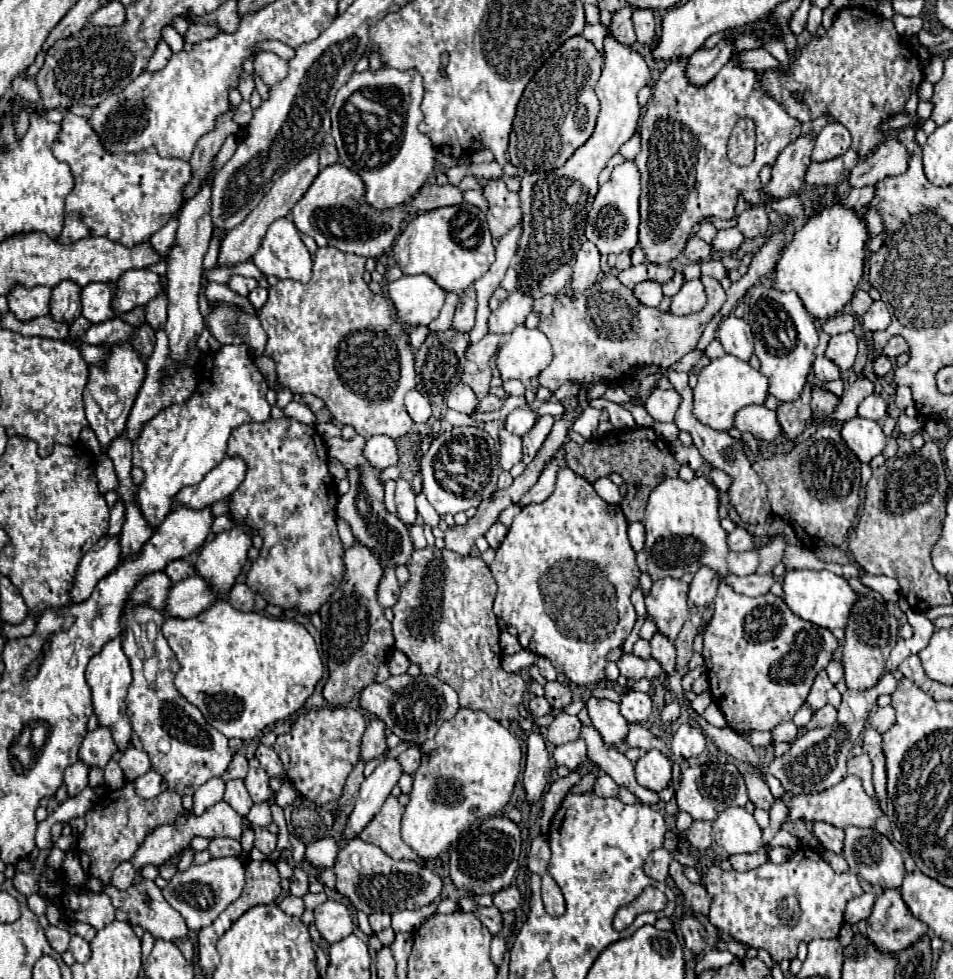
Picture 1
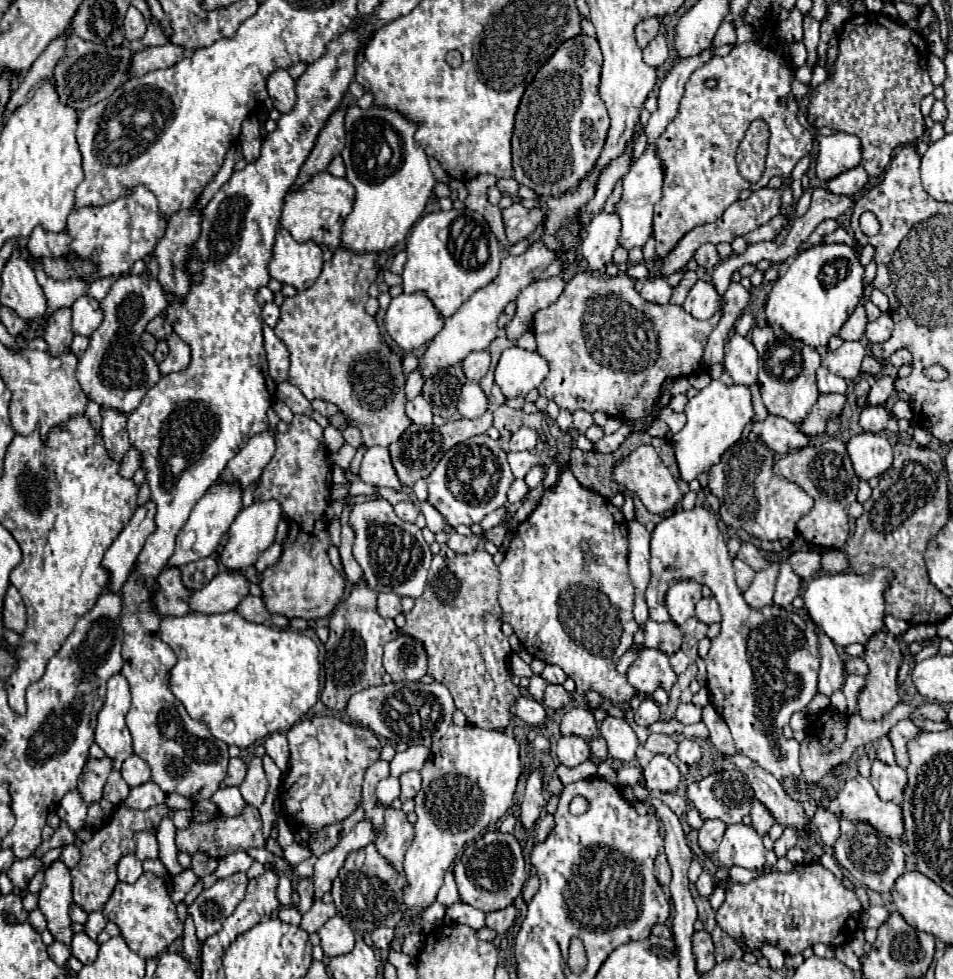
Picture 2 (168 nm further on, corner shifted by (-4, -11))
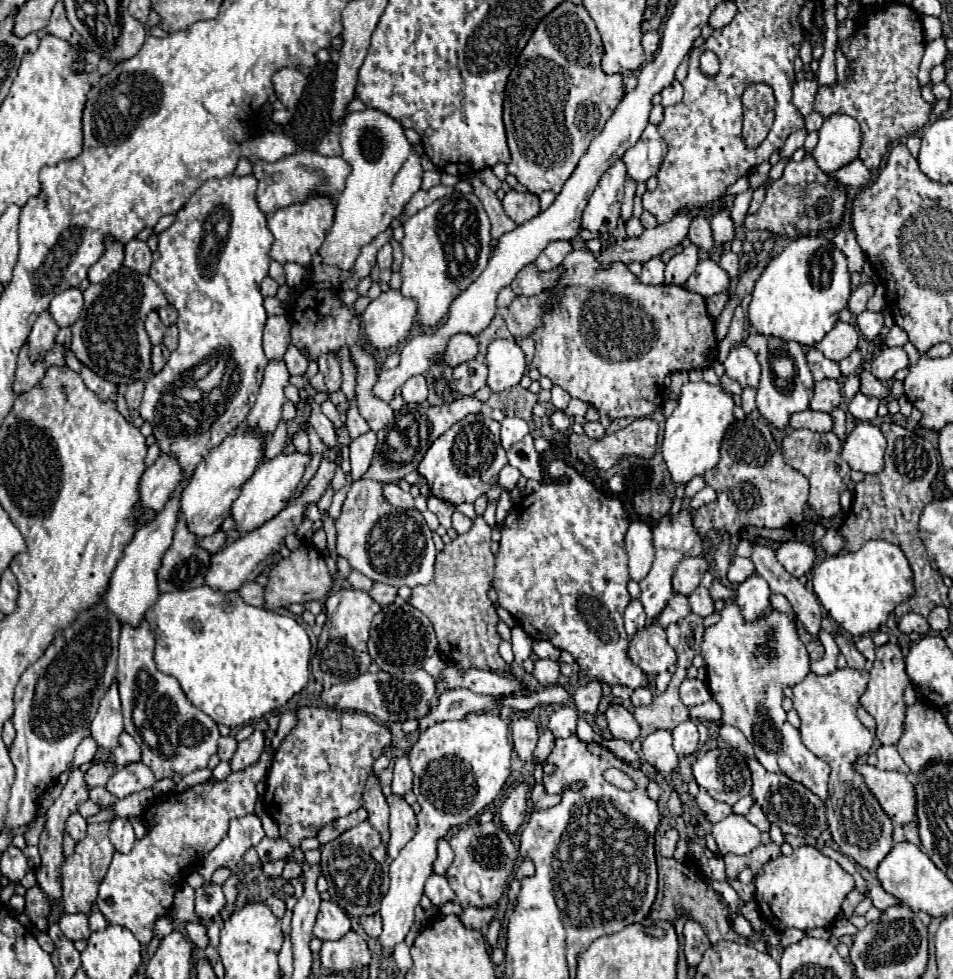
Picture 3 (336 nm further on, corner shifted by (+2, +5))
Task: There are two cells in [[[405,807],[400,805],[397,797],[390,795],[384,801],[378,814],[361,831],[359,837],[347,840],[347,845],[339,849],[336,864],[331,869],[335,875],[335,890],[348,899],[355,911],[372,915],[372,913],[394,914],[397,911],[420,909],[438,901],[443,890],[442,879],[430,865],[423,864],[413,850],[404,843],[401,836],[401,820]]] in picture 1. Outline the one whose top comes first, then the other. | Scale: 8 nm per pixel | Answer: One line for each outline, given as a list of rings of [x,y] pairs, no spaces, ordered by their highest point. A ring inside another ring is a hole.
[[[390,795],[384,801],[378,814],[361,831],[359,838],[376,845],[394,860],[411,860],[421,862],[413,850],[404,843],[401,836],[401,820],[405,807],[400,805],[397,797]]]
[[[362,838],[347,840],[347,845],[339,849],[336,864],[331,869],[335,875],[335,890],[348,899],[355,911],[372,915],[372,913],[394,914],[397,911],[420,909],[438,901],[443,890],[442,879],[432,870],[430,865],[411,860],[394,860],[388,857],[380,847],[371,845]]]

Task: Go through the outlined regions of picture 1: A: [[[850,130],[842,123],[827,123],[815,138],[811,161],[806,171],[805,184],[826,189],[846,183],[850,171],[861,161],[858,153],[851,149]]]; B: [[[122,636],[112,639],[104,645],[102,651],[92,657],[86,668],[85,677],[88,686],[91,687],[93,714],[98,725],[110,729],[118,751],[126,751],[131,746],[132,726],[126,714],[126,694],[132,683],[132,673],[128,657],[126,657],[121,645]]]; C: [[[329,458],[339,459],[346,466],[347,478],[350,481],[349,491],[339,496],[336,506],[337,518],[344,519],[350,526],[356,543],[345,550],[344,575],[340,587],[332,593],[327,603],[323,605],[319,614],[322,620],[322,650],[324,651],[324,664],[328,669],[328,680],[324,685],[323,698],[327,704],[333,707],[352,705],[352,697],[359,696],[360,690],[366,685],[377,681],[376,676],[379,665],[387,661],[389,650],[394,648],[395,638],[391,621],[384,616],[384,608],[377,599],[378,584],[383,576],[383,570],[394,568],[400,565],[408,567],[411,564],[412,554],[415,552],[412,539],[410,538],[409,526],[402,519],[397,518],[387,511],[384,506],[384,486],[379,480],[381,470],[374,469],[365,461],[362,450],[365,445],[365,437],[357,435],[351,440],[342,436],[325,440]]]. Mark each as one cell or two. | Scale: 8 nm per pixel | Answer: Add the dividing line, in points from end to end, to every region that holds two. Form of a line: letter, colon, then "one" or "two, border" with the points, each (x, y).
A: two, border (850, 149), (834, 158), (813, 162)
B: one
C: two, border (356, 542), (359, 542), (366, 548), (383, 569)

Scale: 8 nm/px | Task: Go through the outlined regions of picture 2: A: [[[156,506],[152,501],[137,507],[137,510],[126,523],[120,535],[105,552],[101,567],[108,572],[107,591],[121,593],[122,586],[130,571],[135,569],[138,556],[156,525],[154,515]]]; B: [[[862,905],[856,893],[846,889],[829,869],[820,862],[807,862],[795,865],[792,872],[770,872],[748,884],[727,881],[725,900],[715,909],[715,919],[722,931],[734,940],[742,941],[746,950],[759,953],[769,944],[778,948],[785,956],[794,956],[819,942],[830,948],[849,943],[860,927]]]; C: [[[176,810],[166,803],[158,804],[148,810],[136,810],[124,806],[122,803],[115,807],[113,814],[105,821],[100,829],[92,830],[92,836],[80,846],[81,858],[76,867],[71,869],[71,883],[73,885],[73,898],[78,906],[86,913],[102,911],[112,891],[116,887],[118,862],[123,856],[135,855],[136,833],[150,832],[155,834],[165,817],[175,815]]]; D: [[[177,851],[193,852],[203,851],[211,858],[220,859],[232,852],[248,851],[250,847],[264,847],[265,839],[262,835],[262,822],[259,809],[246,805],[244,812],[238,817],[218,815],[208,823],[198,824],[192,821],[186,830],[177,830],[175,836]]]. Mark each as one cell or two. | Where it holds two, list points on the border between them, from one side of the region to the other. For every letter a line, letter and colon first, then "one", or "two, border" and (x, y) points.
A: one
B: one
C: one
D: one

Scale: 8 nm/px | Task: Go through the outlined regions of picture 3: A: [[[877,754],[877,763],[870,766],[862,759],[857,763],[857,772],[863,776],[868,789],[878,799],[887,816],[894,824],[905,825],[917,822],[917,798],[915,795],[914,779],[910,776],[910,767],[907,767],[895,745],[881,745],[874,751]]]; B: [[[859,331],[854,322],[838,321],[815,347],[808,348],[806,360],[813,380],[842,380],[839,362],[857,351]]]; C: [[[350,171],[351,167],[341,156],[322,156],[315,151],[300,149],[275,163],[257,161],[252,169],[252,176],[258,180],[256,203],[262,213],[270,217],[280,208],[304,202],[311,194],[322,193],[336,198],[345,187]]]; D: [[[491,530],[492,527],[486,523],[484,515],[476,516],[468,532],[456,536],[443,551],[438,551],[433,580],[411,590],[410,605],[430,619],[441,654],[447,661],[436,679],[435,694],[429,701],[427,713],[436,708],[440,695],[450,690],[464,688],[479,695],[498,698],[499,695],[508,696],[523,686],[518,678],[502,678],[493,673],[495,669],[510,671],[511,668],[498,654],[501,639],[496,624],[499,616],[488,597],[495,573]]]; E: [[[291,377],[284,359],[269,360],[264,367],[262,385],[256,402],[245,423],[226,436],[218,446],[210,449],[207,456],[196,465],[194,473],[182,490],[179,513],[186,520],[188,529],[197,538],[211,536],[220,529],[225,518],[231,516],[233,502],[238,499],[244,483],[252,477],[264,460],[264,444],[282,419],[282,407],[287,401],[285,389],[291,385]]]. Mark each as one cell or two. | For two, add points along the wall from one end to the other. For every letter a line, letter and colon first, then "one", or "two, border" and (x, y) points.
A: two, border (875, 767), (882, 770), (901, 771), (909, 774)
B: two, border (815, 346), (823, 355), (838, 363)
C: one
D: two, border (447, 662), (456, 663), (463, 668), (478, 667), (492, 671)
E: two, border (244, 424), (249, 428), (256, 428), (269, 434)

